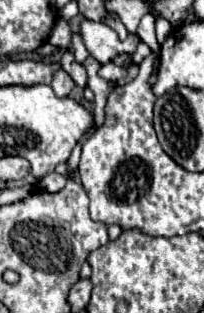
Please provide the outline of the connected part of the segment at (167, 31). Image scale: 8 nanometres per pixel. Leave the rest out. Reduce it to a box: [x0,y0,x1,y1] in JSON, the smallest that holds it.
[155,18,173,46]

